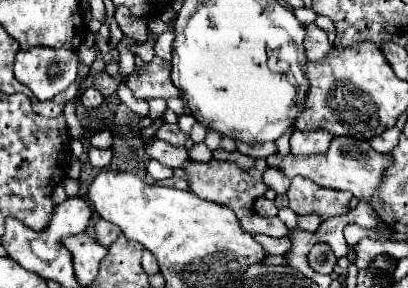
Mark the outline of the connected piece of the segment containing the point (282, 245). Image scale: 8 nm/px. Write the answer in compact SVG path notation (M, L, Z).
M257 234L255 240L267 250L267 254L281 254L281 256L285 256L291 250L291 240L289 238L271 238L271 236Z

